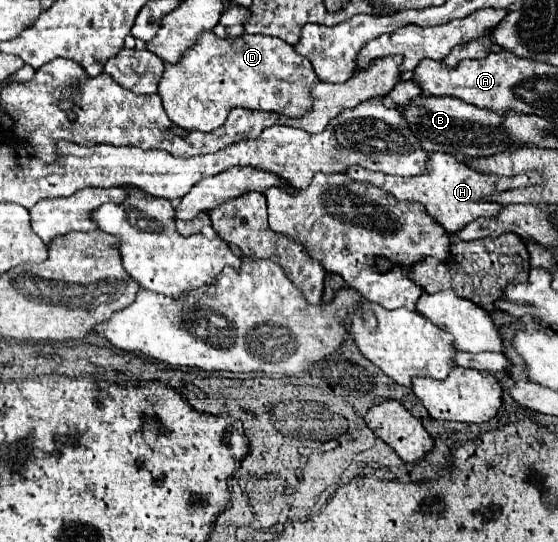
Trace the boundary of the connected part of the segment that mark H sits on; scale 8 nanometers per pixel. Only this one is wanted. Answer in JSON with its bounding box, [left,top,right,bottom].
[346,153,542,235]

